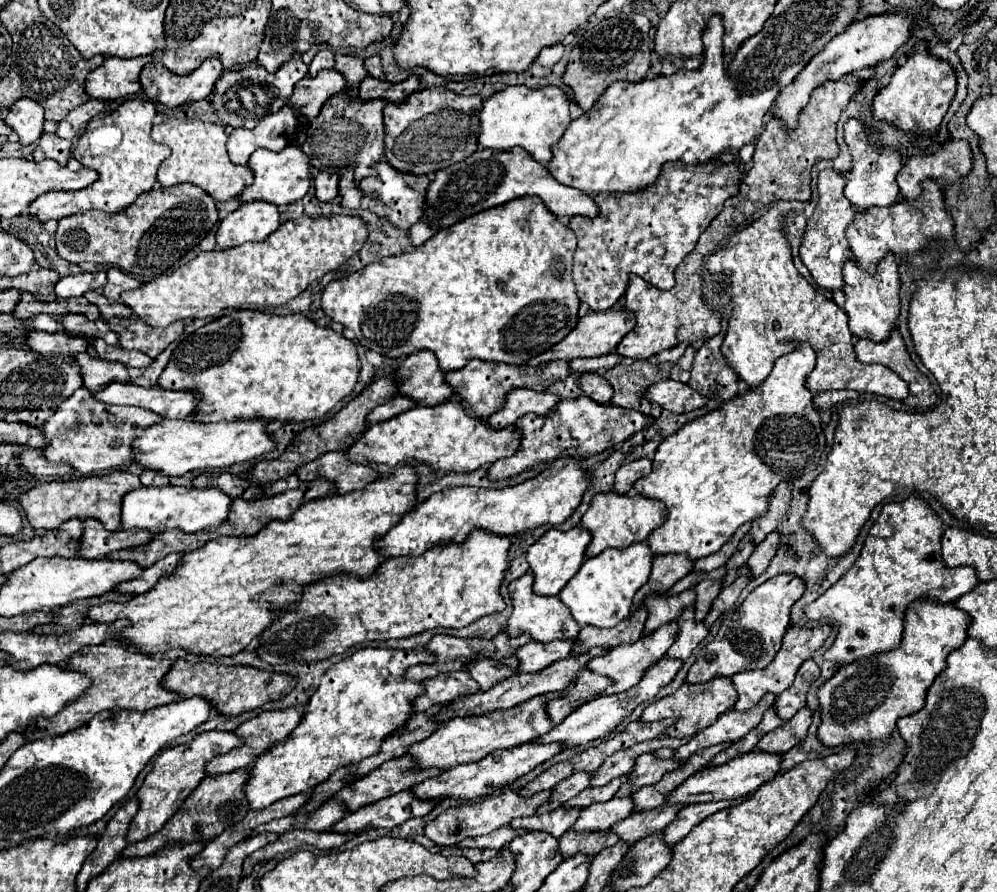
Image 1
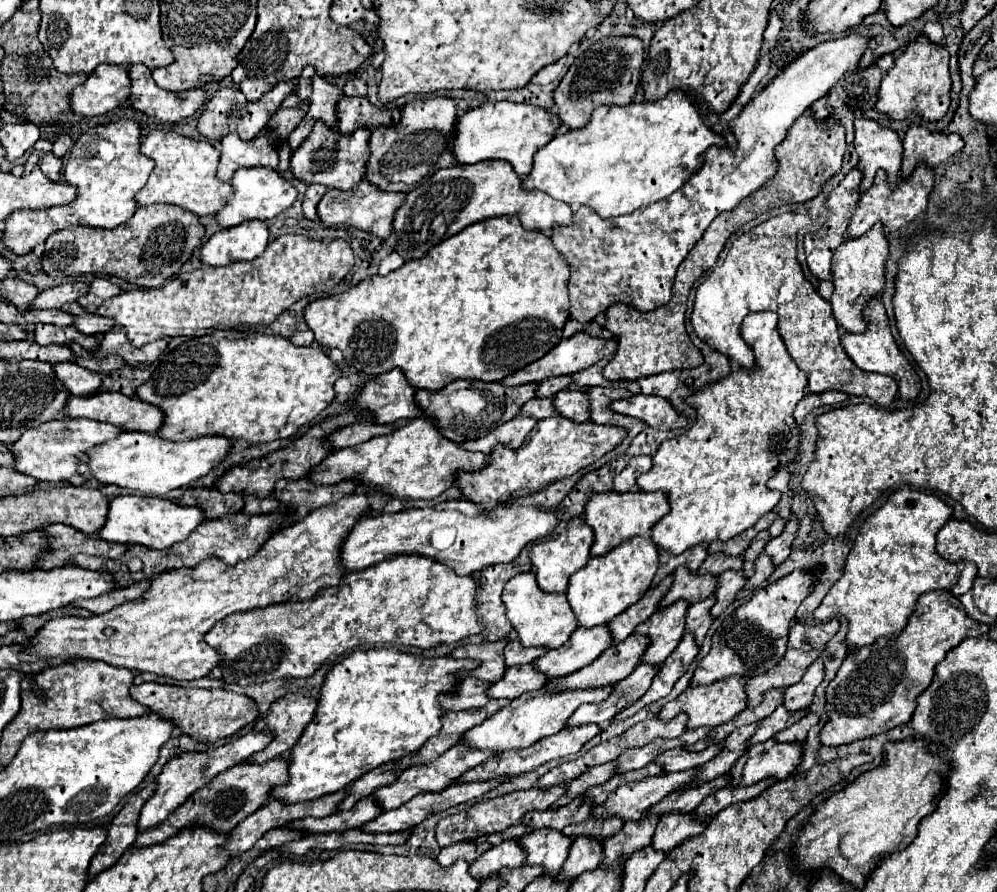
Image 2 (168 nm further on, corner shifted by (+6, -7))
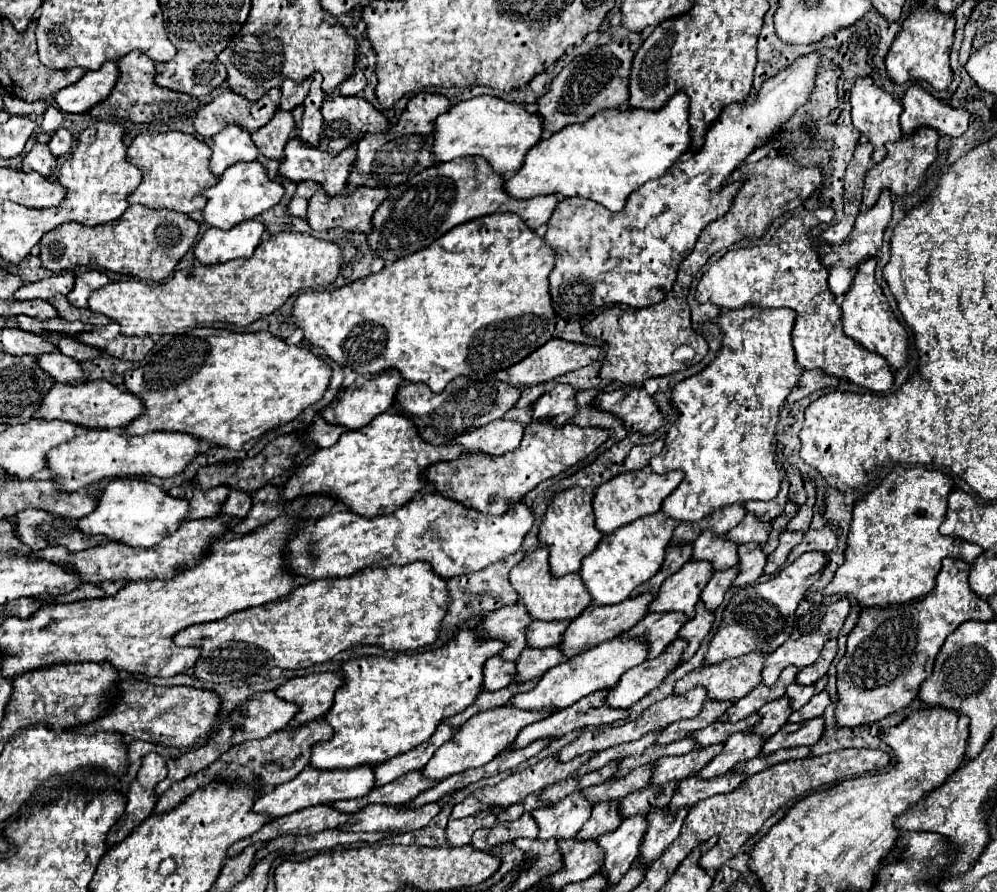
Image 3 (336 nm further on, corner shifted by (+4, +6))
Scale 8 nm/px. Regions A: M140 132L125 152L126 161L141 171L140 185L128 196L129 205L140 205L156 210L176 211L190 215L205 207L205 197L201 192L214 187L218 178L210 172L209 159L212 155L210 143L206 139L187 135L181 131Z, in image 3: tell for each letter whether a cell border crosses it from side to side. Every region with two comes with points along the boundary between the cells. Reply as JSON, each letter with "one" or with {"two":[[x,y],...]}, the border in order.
{"A":"one"}

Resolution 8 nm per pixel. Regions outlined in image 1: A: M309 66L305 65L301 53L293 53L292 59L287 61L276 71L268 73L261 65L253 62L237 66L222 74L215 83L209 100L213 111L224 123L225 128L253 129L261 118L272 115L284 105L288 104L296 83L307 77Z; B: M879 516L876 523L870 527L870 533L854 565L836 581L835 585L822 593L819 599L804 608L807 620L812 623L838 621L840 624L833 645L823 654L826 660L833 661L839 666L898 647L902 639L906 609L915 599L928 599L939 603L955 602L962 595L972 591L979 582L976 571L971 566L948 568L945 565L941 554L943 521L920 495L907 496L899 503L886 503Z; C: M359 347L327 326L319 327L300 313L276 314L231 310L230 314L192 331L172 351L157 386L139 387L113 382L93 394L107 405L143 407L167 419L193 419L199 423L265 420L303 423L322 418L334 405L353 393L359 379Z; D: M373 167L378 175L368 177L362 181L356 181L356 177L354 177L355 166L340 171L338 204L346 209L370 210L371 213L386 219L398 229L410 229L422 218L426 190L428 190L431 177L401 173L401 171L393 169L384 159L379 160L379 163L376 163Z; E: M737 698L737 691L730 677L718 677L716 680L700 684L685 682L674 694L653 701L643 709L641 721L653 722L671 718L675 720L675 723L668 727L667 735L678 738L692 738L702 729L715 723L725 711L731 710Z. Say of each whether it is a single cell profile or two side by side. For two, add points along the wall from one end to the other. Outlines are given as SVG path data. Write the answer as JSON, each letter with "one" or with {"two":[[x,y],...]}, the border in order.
{"A":"one","B":"one","C":{"two":[[157,386],[172,390],[194,392],[198,399],[192,418]]},"D":"one","E":"one"}

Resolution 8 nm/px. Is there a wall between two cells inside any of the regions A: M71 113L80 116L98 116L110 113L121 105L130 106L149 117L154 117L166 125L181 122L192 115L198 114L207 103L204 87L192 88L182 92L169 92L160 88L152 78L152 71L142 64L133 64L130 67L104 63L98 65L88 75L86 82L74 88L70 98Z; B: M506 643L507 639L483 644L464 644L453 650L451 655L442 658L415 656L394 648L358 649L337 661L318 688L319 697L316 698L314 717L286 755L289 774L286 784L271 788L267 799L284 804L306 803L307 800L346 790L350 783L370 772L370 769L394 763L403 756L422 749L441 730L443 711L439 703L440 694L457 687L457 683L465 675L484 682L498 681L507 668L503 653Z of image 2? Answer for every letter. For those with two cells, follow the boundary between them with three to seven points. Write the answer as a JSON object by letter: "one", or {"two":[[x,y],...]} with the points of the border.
{"A":{"two":[[128,67],[127,73],[131,83],[128,103]]},"B":{"two":[[450,656],[470,658],[478,663],[469,670],[459,670],[454,675],[459,680]]}}

